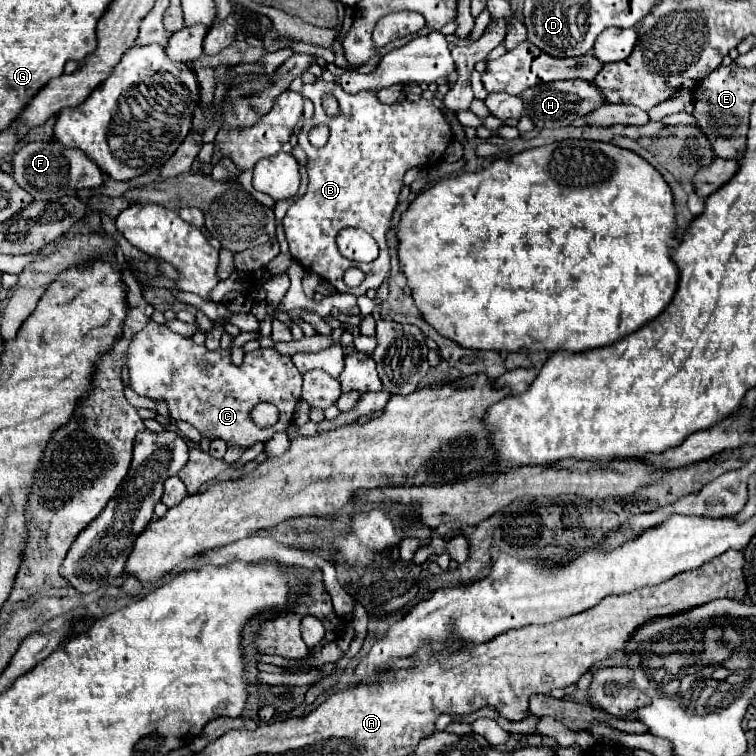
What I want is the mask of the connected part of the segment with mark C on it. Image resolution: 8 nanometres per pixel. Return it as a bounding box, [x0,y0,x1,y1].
[126,321,302,447]

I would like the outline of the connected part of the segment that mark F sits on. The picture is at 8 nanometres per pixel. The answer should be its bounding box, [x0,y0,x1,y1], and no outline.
[12,141,104,201]

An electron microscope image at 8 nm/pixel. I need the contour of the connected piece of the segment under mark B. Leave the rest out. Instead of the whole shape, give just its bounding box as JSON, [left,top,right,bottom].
[284,77,452,295]

